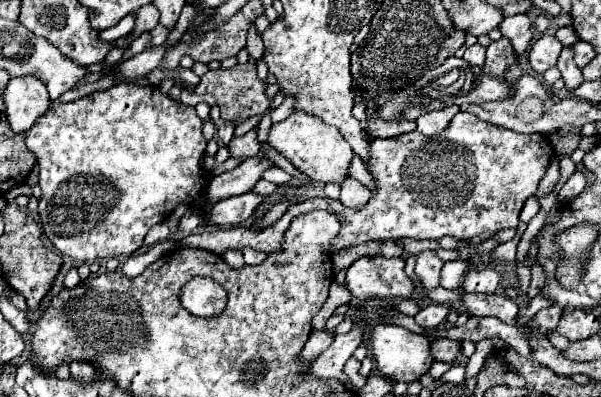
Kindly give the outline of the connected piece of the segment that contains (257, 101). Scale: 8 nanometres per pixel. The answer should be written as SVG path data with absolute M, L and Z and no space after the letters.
M237 63L229 69L209 69L197 87L193 87L191 91L195 95L213 95L219 109L221 109L221 119L223 121L237 121L237 119L247 119L247 117L253 117L253 115L263 115L269 107L269 97L265 93L267 89L267 83L261 81L257 77L257 67L253 63Z

